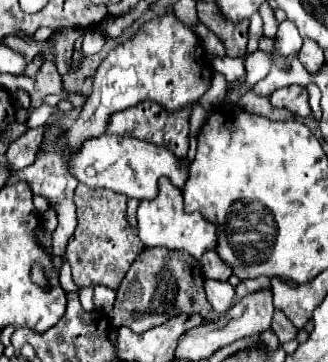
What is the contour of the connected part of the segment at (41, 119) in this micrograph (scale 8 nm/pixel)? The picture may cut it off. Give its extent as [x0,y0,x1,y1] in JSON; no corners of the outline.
[29,104,56,128]

